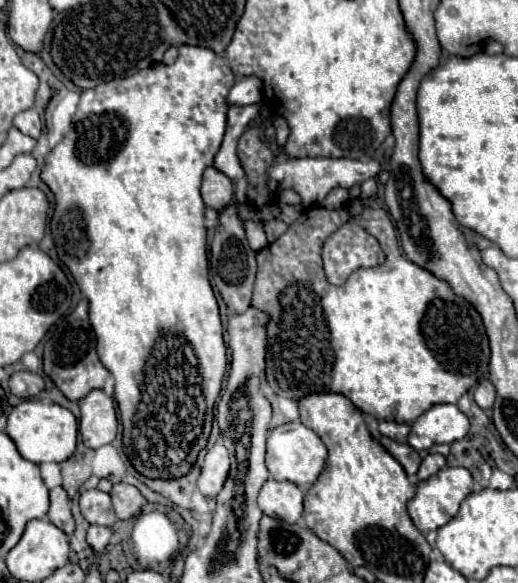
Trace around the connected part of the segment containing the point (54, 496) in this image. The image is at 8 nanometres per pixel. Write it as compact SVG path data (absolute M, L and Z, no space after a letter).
M62 487L50 489L50 511L48 511L50 523L54 523L58 529L62 529L66 535L74 533L74 517L70 513L70 501Z

